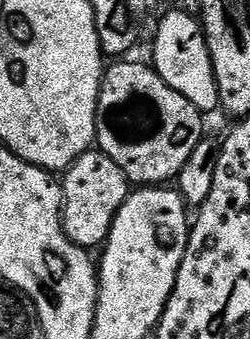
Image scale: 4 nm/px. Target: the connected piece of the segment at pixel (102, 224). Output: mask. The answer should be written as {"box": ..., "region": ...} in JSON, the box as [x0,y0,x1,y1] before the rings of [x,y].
{"box":[62,151,129,251],"region":[[[102,151],[82,153],[71,164],[70,169],[62,174],[63,186],[63,229],[67,237],[75,245],[91,251],[106,242],[109,231],[113,227],[113,219],[117,211],[125,203],[129,192],[129,182],[121,167],[109,159]]]}

